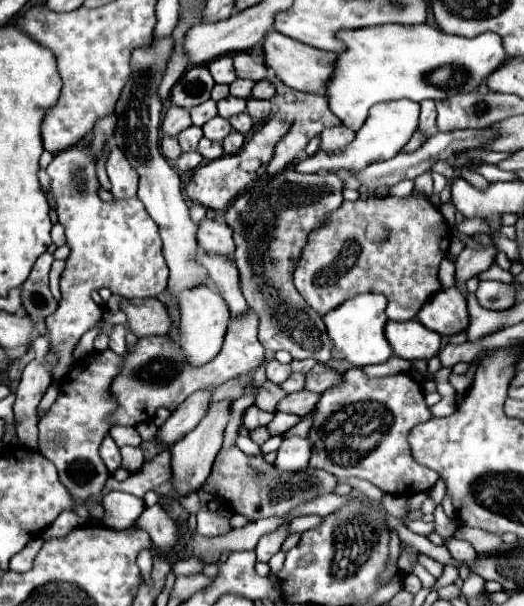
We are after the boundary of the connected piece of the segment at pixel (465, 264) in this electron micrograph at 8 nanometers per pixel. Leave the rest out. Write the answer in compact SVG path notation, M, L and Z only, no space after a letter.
M485 247L481 251L475 251L475 249L463 249L461 255L457 257L455 261L455 283L457 285L465 285L467 279L487 271L491 265L493 265L493 257L495 257L495 249L493 247Z

